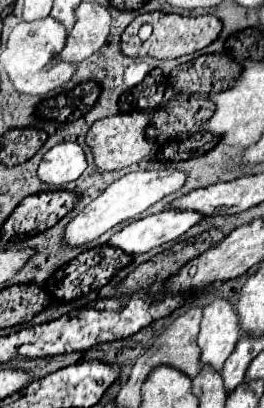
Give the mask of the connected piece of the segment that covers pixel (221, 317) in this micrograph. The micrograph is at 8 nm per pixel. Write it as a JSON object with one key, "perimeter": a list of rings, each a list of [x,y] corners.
{"perimeter":[[[213,299],[203,309],[199,347],[201,347],[201,363],[209,363],[217,371],[221,371],[225,359],[235,349],[235,343],[241,337],[239,315],[235,307],[223,299]]]}

